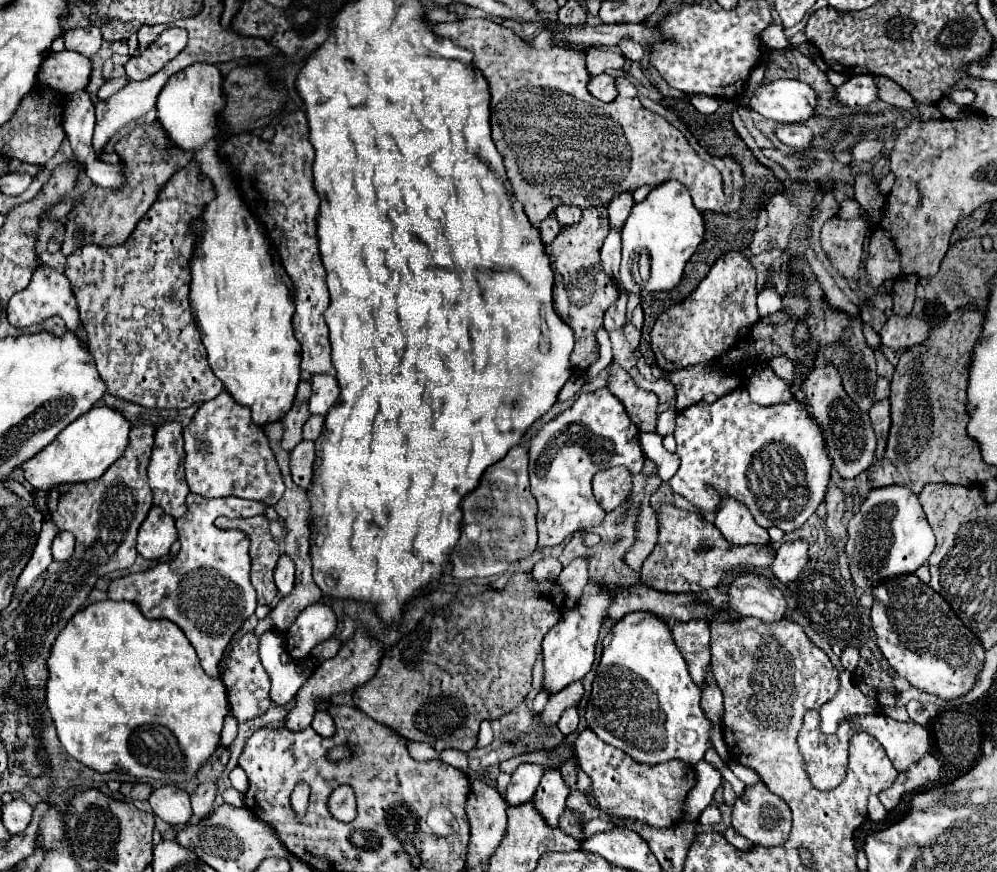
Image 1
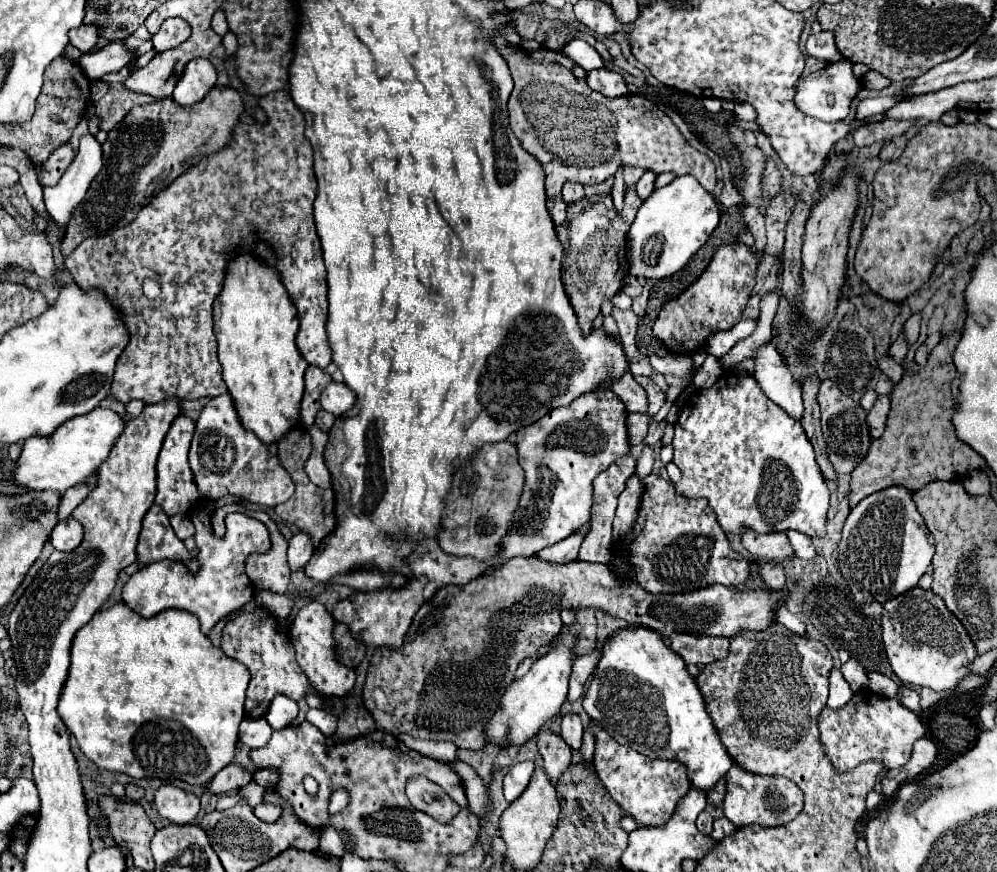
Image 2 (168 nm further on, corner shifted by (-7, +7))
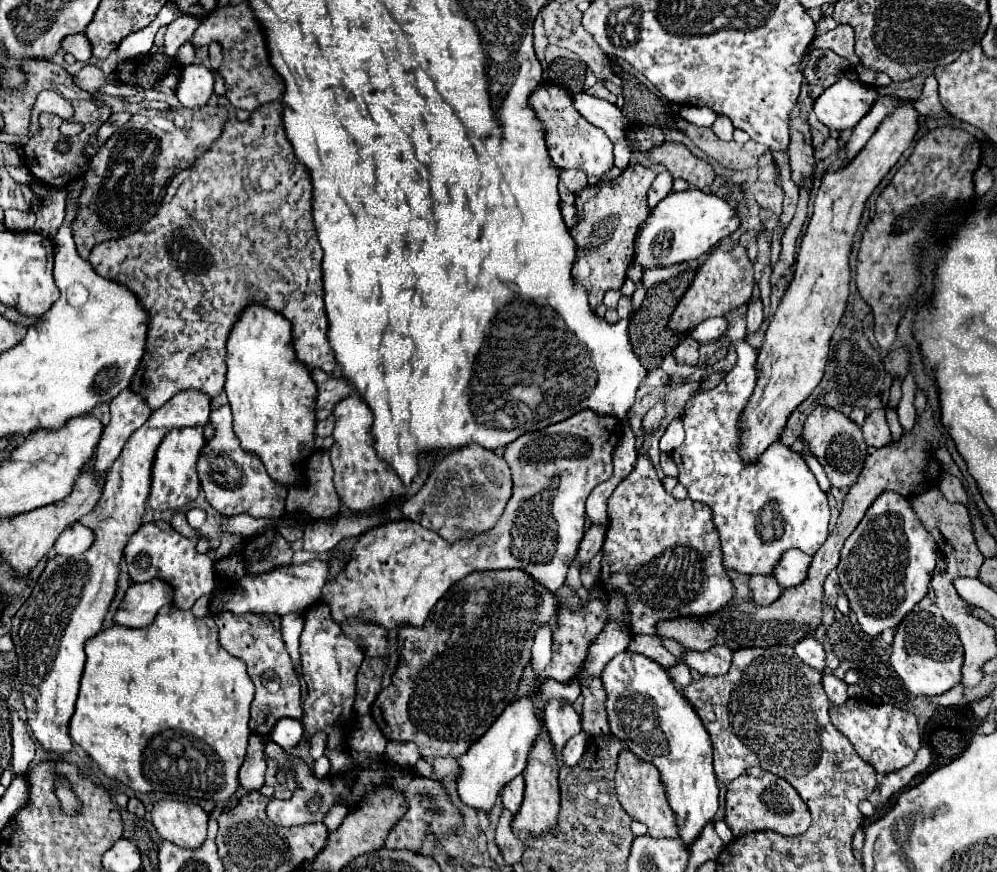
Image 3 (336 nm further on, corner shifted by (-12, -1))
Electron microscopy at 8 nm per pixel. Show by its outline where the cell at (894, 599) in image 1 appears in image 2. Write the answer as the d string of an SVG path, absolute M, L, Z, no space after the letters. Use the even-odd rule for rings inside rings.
M913 588L883 604L883 644L893 672L903 684L927 686L935 692L951 692L967 676L975 660L975 648L963 624L947 610L931 590Z

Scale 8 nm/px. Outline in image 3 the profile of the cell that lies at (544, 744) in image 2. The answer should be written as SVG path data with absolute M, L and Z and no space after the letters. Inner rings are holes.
M552 700L544 710L544 724L550 734L550 740L554 744L554 752L560 754L564 744L572 738L572 734L578 734L582 730L580 716L574 712L572 704L564 704L558 700Z

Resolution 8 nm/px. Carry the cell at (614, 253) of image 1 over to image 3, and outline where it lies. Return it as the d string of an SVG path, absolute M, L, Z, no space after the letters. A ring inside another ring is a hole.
M580 92L574 96L574 106L576 110L588 118L592 124L600 126L610 140L614 142L614 164L616 168L626 168L630 164L630 156L632 156L632 148L626 140L626 126L628 120L622 116L620 108L608 100L600 100L594 98L586 92Z

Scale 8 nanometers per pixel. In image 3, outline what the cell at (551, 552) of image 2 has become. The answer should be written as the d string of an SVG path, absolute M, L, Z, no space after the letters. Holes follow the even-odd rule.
M592 526L592 528L584 534L584 538L582 538L574 562L578 562L578 564L586 564L586 562L590 562L590 560L602 550L604 534L606 534L606 532L604 532L600 526Z

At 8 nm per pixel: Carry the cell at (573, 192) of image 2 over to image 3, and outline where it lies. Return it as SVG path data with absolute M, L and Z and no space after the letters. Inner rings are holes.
M562 170L562 172L560 172L560 180L564 182L564 186L566 186L572 194L578 194L578 192L584 190L586 184L588 184L586 174L580 172L580 170Z

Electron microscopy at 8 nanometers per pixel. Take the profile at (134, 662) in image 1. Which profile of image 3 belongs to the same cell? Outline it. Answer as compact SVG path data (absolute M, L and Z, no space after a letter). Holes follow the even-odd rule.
M164 606L146 628L114 624L86 642L86 666L82 674L76 712L70 720L70 736L100 766L100 770L134 792L176 792L214 802L228 800L238 790L238 768L246 758L250 738L250 702L254 684L240 658L230 656L218 642L214 620L198 620L180 608Z

